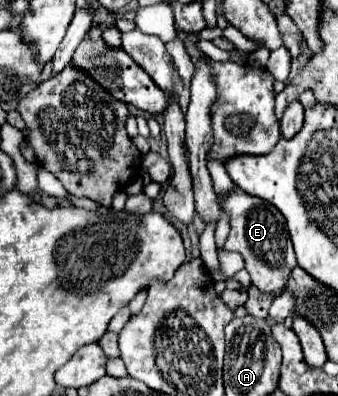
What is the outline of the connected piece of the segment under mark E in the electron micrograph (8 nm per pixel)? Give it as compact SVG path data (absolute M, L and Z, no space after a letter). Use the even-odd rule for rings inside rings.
M235 187L225 197L225 209L231 215L231 233L225 241L227 251L237 251L245 259L245 269L251 275L251 283L269 295L279 295L285 291L291 271L297 267L293 253L293 243L287 231L285 217L267 201L247 195L243 189Z

